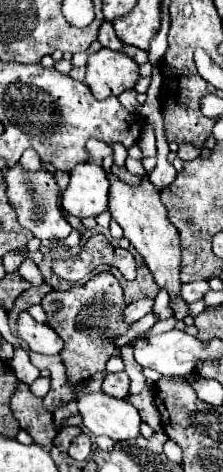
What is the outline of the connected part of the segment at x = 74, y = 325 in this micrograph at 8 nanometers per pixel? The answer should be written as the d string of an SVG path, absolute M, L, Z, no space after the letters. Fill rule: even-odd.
M100 273L82 287L72 287L70 291L50 291L42 301L54 331L64 339L64 349L60 353L66 365L66 377L72 387L90 379L94 373L104 371L108 359L114 353L114 339L130 329L124 323L124 295L122 287L110 273Z

